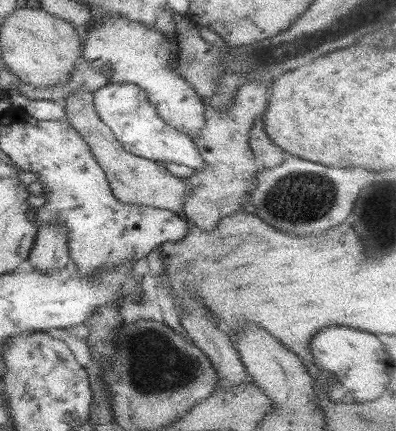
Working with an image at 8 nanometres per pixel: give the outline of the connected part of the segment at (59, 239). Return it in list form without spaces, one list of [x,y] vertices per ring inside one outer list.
[[[62,223],[37,227],[37,237],[28,255],[33,271],[55,273],[70,263],[65,234]]]

